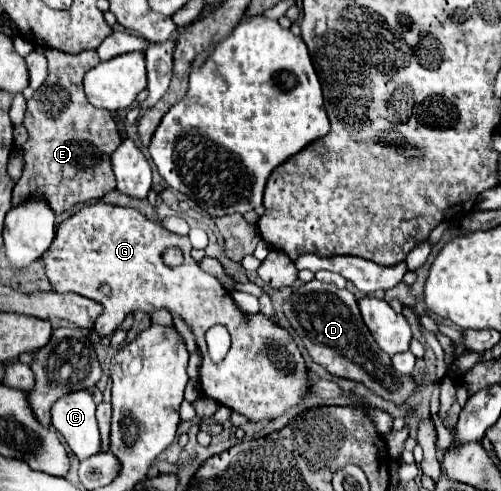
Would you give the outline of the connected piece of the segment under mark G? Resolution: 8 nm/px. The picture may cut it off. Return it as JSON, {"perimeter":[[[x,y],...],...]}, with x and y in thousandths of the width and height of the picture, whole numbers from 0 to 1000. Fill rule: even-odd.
{"perimeter":[[[192,411],[168,420],[116,460],[104,501],[92,509],[84,530],[92,542],[92,562],[112,595],[152,595],[208,623],[188,660],[188,672],[200,684],[220,684],[244,660],[255,635],[267,640],[279,631],[283,640],[299,644],[311,631],[331,627],[343,644],[359,644],[379,664],[403,721],[399,798],[411,811],[431,815],[439,827],[491,847],[499,859],[551,855],[571,835],[607,819],[623,786],[619,758],[591,697],[543,648],[519,635],[483,635],[455,591],[443,587],[435,566],[399,550],[395,534],[379,521],[379,509],[383,505],[371,481],[327,468],[275,428]],[[335,501],[363,505],[363,542],[327,542],[319,517]],[[200,578],[216,578],[224,587],[220,607],[204,603],[196,591]],[[431,660],[451,664],[463,684],[463,705],[439,741],[415,737],[407,697],[411,672]]]}

